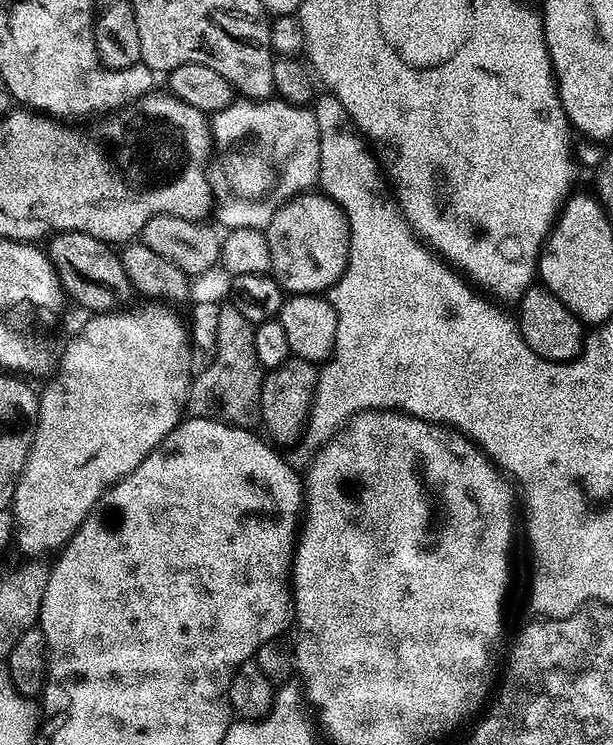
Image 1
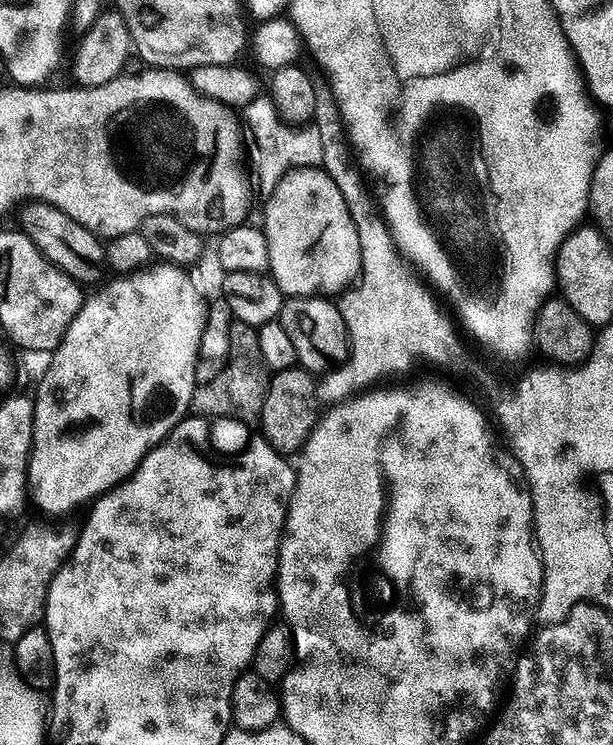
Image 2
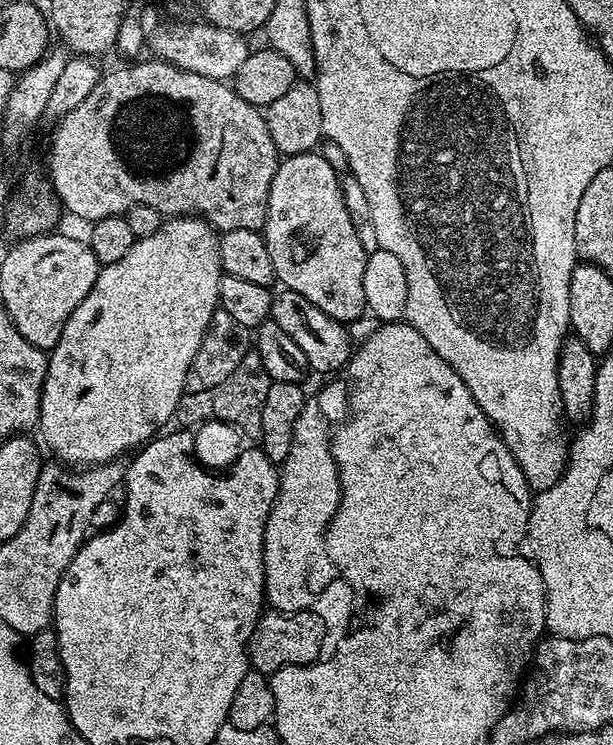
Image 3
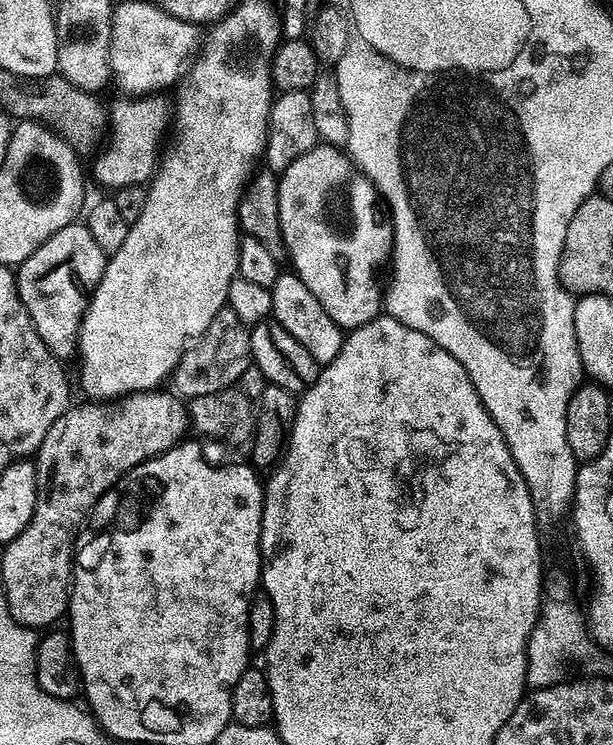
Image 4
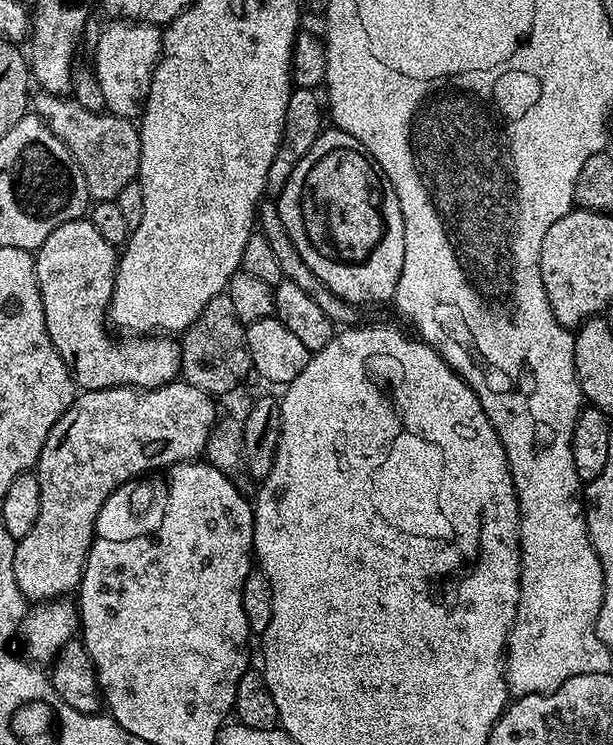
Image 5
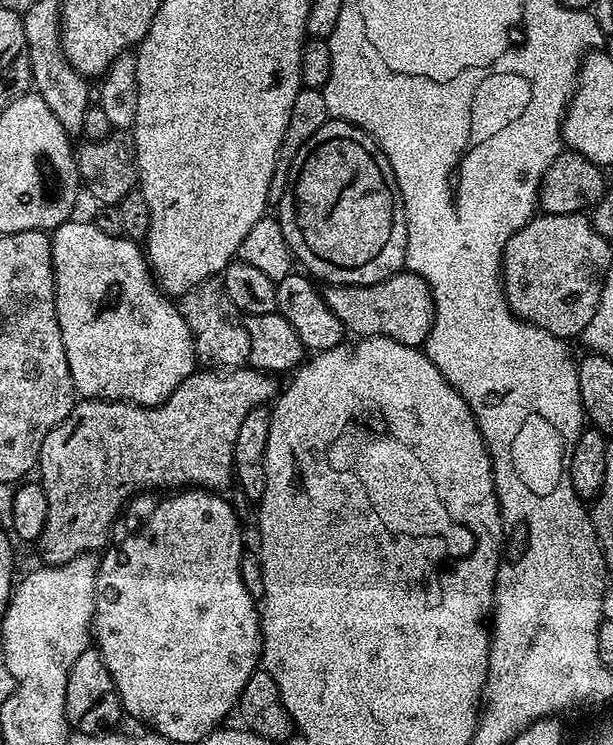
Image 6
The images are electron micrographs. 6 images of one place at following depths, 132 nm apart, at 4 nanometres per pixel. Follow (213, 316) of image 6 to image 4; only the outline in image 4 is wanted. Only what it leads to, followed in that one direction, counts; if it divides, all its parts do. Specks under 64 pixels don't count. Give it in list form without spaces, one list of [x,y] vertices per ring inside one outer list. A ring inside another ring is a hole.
[[[226,306],[218,310],[204,333],[184,349],[170,377],[171,391],[189,401],[202,398],[202,394],[218,394],[218,390],[226,390],[226,386],[238,382],[246,369],[253,367],[251,337],[249,325],[243,324],[234,310]]]

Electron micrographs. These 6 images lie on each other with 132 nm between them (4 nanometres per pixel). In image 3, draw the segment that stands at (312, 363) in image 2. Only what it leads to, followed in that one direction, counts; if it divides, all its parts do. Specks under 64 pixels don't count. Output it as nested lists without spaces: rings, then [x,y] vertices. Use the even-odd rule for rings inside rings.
[[[287,290],[277,291],[272,298],[270,319],[278,326],[282,326],[282,330],[286,330],[286,334],[290,334],[294,342],[298,342],[298,350],[306,354],[306,362],[313,373],[339,373],[340,369],[352,358],[354,340],[349,329],[341,321],[330,318],[330,314],[318,310],[318,306],[314,306],[310,298],[302,298],[302,294]]]

